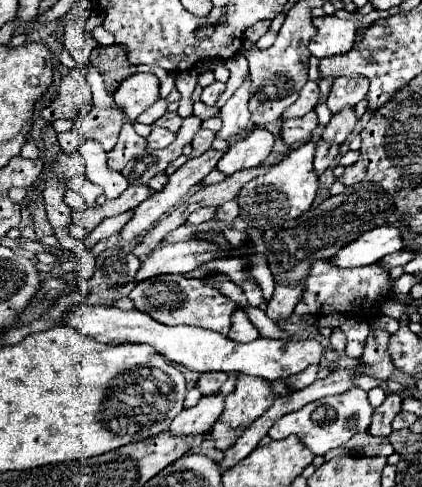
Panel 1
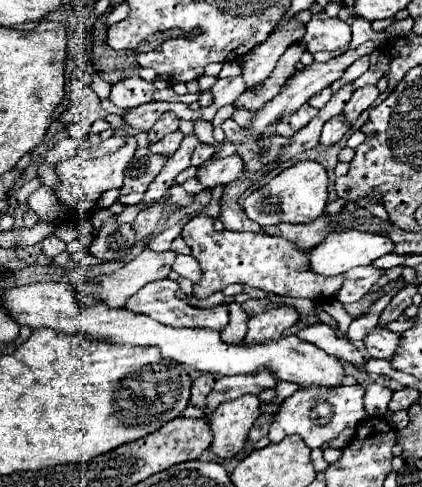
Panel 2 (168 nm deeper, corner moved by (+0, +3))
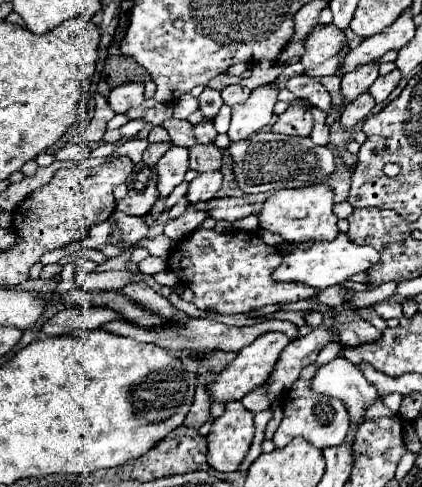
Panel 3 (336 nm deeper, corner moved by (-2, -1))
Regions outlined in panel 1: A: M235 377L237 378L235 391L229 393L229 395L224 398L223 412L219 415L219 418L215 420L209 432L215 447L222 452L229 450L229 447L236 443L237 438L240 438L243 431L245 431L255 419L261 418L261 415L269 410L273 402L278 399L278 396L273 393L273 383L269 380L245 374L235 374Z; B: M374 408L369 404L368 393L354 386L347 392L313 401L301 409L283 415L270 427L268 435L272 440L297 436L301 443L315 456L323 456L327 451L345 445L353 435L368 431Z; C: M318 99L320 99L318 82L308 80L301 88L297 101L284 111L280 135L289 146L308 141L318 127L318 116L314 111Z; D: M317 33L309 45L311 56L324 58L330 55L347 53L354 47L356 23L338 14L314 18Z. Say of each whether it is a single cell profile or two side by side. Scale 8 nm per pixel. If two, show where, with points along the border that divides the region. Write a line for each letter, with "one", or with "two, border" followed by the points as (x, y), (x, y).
A: one
B: one
C: two, border (313, 110), (310, 110), (303, 116), (287, 117), (284, 119)
D: one

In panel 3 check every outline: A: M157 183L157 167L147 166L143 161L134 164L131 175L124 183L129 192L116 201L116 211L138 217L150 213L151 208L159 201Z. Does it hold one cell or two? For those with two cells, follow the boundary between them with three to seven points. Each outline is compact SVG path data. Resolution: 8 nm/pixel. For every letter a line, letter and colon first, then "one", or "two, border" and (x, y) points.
A: one

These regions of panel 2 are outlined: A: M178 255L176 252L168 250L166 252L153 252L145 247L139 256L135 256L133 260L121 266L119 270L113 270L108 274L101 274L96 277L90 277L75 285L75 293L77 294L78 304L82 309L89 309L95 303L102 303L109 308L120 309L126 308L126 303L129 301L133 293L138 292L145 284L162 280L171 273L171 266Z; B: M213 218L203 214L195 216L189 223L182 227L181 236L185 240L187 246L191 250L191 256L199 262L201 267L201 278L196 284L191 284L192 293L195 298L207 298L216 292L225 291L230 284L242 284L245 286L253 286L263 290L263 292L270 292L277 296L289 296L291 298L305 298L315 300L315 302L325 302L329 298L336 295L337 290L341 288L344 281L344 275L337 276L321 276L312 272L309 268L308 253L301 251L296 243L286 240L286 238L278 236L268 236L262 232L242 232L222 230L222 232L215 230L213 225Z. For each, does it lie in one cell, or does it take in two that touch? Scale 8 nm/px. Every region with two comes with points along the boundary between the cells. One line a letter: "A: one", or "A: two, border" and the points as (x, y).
A: one
B: one

